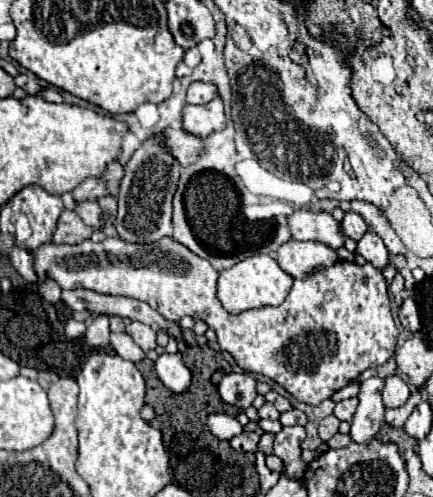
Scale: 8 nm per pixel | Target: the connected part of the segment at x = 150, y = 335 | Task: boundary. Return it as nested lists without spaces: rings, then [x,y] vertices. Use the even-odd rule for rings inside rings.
[[[131,322],[131,324],[127,326],[127,334],[129,334],[145,352],[157,346],[157,342],[155,342],[155,330],[149,328],[149,326],[145,326],[145,324],[141,324],[141,322]]]

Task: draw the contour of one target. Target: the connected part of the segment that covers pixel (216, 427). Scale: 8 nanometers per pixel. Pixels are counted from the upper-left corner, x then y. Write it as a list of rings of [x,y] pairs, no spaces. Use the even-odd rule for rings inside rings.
[[[209,414],[207,416],[207,426],[209,426],[211,434],[217,436],[219,440],[231,440],[233,436],[243,432],[243,426],[227,414]]]

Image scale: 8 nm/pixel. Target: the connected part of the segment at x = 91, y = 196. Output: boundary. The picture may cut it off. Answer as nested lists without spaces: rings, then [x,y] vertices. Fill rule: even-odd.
[[[87,178],[71,194],[75,200],[97,200],[101,196],[107,196],[109,190],[103,178]]]

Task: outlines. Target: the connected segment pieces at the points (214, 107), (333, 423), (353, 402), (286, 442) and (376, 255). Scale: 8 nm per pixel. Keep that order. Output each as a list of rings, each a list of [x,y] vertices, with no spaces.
[[[213,98],[209,104],[185,106],[183,110],[183,130],[199,138],[209,136],[215,130],[225,128],[225,114],[221,98]]]
[[[327,416],[319,424],[319,436],[321,436],[323,442],[327,442],[337,430],[339,430],[339,420],[335,416]]]
[[[347,398],[347,400],[341,400],[341,402],[335,404],[335,412],[333,412],[333,414],[335,414],[339,420],[351,422],[351,418],[353,418],[353,414],[355,414],[355,408],[357,408],[357,398]]]
[[[287,426],[275,434],[273,454],[277,454],[285,464],[285,474],[289,478],[301,478],[307,464],[301,460],[301,442],[305,438],[303,426]]]
[[[375,232],[363,234],[363,238],[357,242],[357,252],[377,268],[383,268],[389,262],[389,252]]]

